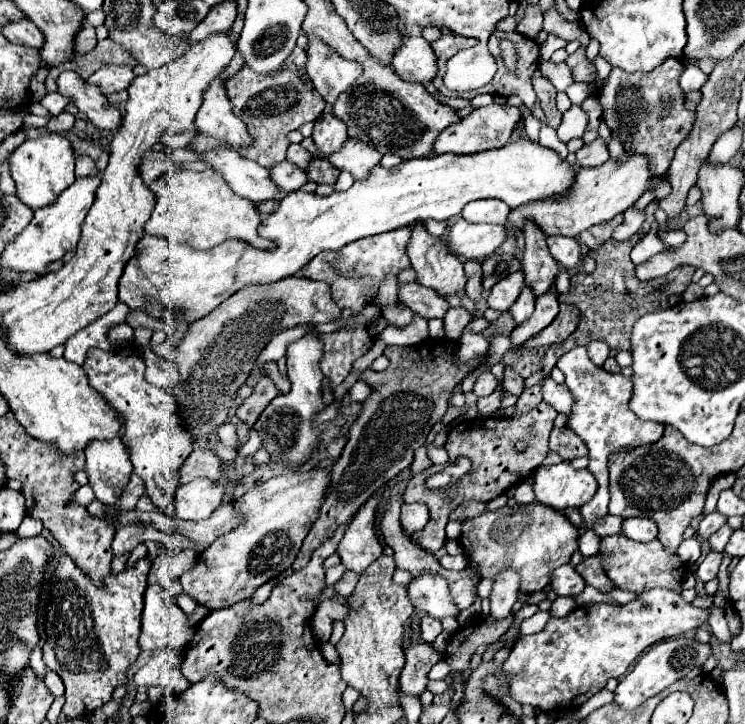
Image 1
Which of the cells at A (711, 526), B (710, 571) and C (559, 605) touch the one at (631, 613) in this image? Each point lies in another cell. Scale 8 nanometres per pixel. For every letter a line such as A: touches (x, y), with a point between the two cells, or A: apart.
A: apart
B: apart
C: touches (566, 614)

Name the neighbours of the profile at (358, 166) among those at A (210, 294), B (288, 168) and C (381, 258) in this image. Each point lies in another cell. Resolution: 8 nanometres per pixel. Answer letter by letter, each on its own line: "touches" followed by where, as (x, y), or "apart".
A: touches (368, 174)
B: apart
C: apart

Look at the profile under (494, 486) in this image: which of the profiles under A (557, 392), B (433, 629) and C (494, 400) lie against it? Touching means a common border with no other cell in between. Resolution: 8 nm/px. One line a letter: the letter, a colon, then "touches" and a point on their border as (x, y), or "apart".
A: touches (551, 405)
B: apart
C: touches (486, 418)

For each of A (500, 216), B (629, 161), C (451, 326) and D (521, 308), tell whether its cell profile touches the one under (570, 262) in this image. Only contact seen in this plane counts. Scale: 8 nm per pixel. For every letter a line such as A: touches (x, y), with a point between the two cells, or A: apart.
A: apart
B: touches (562, 235)
C: apart
D: apart

